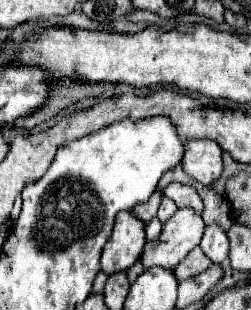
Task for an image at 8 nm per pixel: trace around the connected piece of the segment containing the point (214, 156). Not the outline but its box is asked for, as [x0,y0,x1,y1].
[181,140,223,186]

